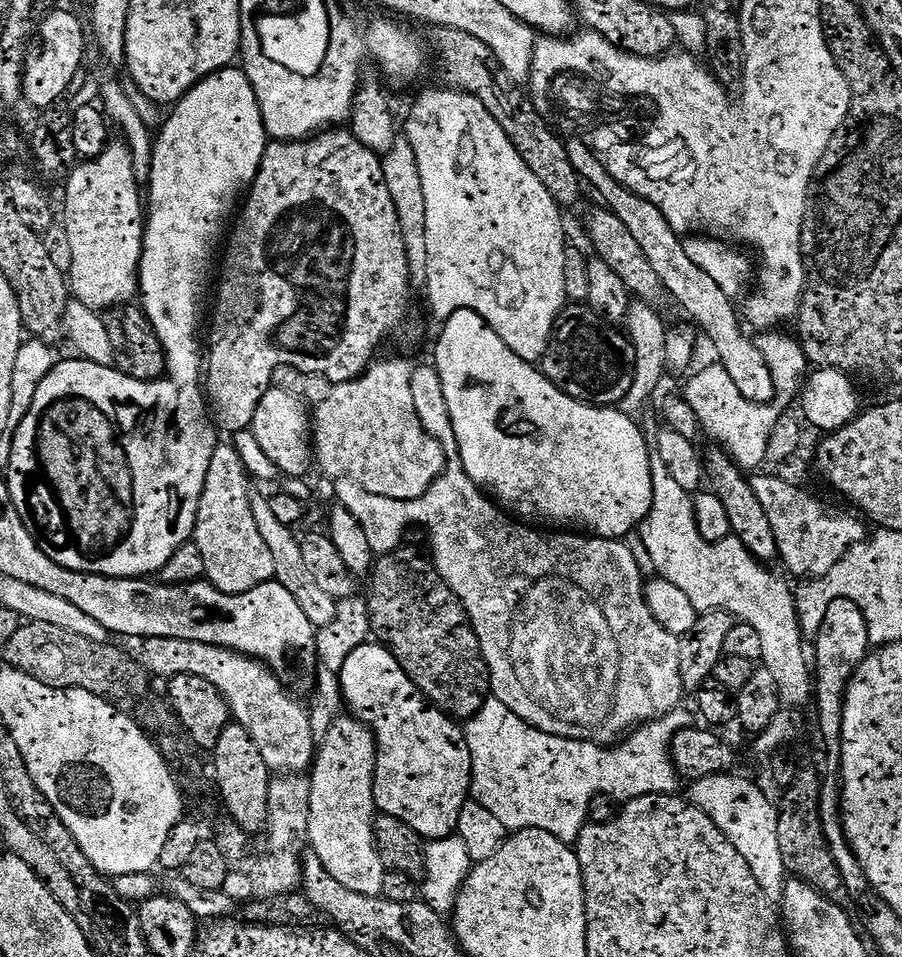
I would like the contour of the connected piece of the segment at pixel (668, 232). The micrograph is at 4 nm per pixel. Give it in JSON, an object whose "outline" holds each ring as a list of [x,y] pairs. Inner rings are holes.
{"outline":[[[603,167],[583,169],[583,179],[588,180],[600,191],[600,196],[608,211],[622,218],[626,230],[634,234],[638,246],[642,246],[642,254],[646,254],[646,262],[654,266],[654,274],[664,283],[665,290],[673,301],[677,300],[688,311],[687,318],[701,333],[708,335],[712,348],[716,351],[719,367],[730,374],[734,386],[738,386],[738,394],[755,404],[770,404],[776,399],[774,378],[770,374],[770,366],[766,366],[766,358],[762,358],[760,345],[755,339],[744,333],[745,325],[738,315],[738,308],[732,305],[727,291],[706,274],[706,270],[698,270],[690,258],[686,258],[684,240],[666,222],[664,215],[649,200],[643,200],[624,185],[619,184]],[[737,314],[737,317],[736,317]],[[740,322],[742,325],[740,325]]]}

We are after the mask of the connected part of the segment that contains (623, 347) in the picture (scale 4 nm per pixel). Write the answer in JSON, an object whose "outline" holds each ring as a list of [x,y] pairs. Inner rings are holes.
{"outline":[[[565,307],[552,330],[548,349],[544,352],[542,361],[544,377],[558,390],[583,404],[595,404],[597,408],[619,405],[620,401],[626,398],[635,374],[635,348],[621,329],[620,332],[616,328],[611,328],[606,321],[599,320],[588,308]]]}

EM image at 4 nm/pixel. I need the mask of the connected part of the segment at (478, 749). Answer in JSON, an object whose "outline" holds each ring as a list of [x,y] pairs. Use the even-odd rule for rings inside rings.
{"outline":[[[495,698],[488,699],[476,712],[471,720],[467,721],[464,728],[464,741],[468,744],[470,750],[470,758],[472,759],[472,790],[471,795],[474,797],[475,803],[486,806],[486,810],[490,810],[490,814],[494,814],[494,818],[498,818],[498,822],[502,822],[502,826],[506,826],[510,830],[519,830],[521,828],[533,828],[534,830],[546,830],[546,834],[554,834],[554,838],[558,838],[563,844],[572,846],[580,836],[581,830],[585,824],[589,823],[588,807],[592,804],[592,799],[596,795],[613,796],[619,802],[627,802],[636,800],[639,796],[655,796],[657,794],[672,794],[677,791],[676,780],[678,781],[678,773],[676,767],[672,765],[672,739],[676,732],[683,730],[689,723],[688,716],[683,710],[675,710],[668,712],[658,720],[649,720],[647,724],[639,725],[627,738],[621,739],[615,746],[601,746],[591,744],[585,740],[567,740],[561,736],[551,736],[547,730],[540,726],[527,724],[524,716],[514,714],[504,705],[504,701]]]}

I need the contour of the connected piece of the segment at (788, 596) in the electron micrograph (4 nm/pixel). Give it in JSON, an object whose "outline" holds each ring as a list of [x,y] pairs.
{"outline":[[[661,480],[652,481],[652,509],[638,529],[645,554],[663,579],[674,582],[690,598],[697,613],[728,612],[739,623],[754,626],[758,638],[762,638],[760,660],[778,682],[781,705],[803,709],[803,704],[814,696],[814,672],[809,657],[804,657],[806,636],[796,613],[793,589],[788,589],[782,577],[767,572],[767,567],[749,554],[737,536],[728,534],[717,544],[707,544],[696,525],[693,497],[682,486]]]}

